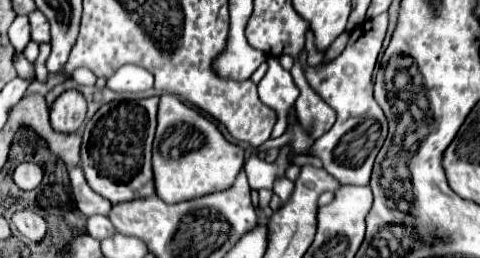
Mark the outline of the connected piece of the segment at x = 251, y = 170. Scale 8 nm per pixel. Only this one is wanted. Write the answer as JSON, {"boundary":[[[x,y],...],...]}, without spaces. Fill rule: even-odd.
{"boundary":[[[284,147],[284,151],[280,153],[280,157],[274,163],[267,163],[259,157],[257,148],[254,148],[250,155],[248,155],[246,163],[244,163],[250,189],[254,189],[254,191],[272,189],[274,177],[284,175],[284,171],[288,169],[288,153],[290,153],[290,149]]]}

